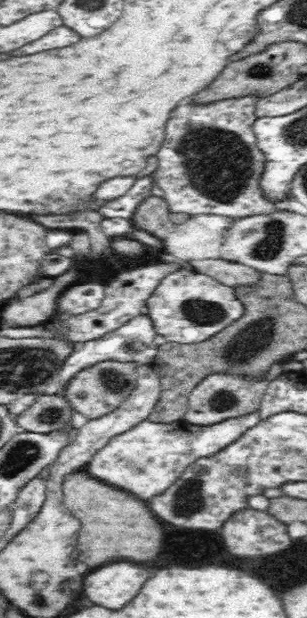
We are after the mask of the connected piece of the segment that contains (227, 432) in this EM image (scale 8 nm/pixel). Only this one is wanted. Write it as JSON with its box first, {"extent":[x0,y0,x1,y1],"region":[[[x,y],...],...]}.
{"extent":[84,410,260,499],"region":[[[259,410],[223,419],[209,426],[190,424],[184,419],[172,424],[142,421],[132,430],[110,439],[108,445],[92,457],[92,461],[84,470],[95,478],[110,481],[116,487],[122,487],[142,499],[148,499],[166,491],[191,463],[225,448],[226,444],[238,439],[239,435],[260,421]]]}

